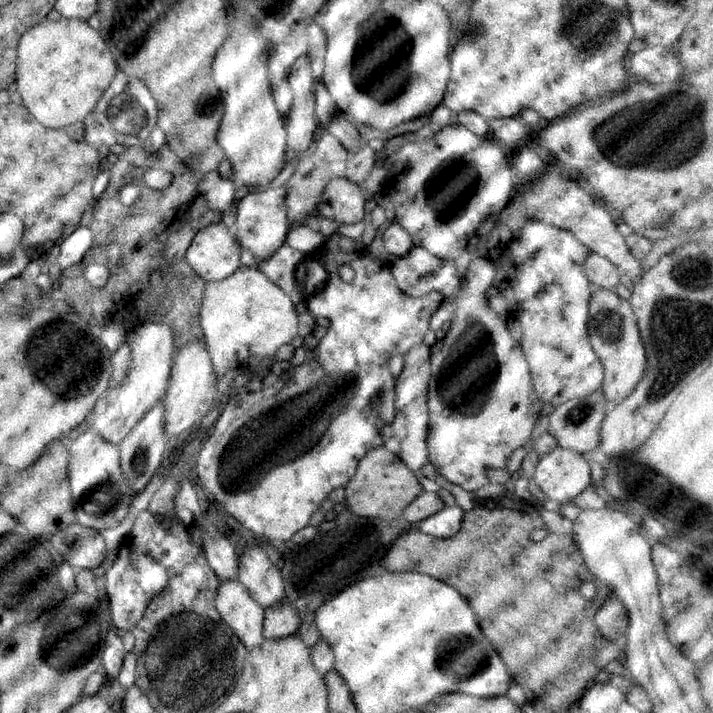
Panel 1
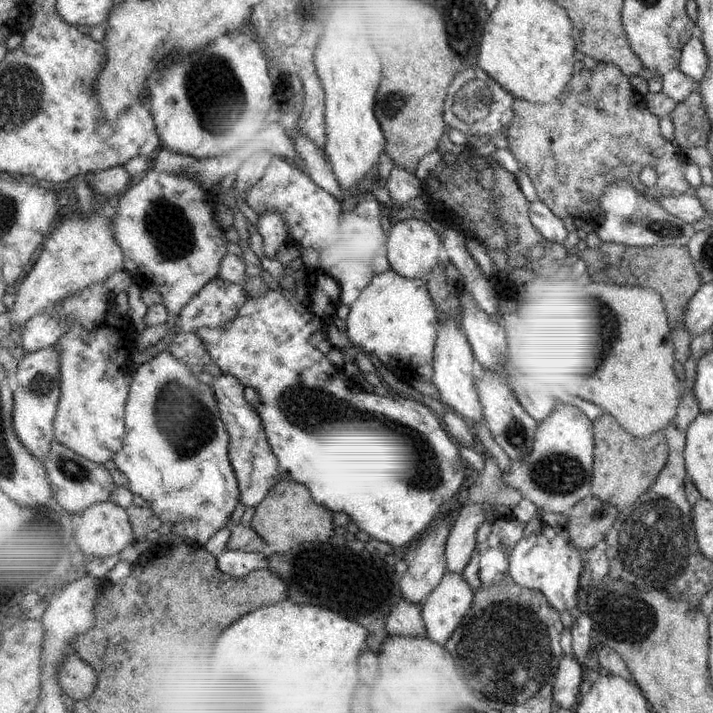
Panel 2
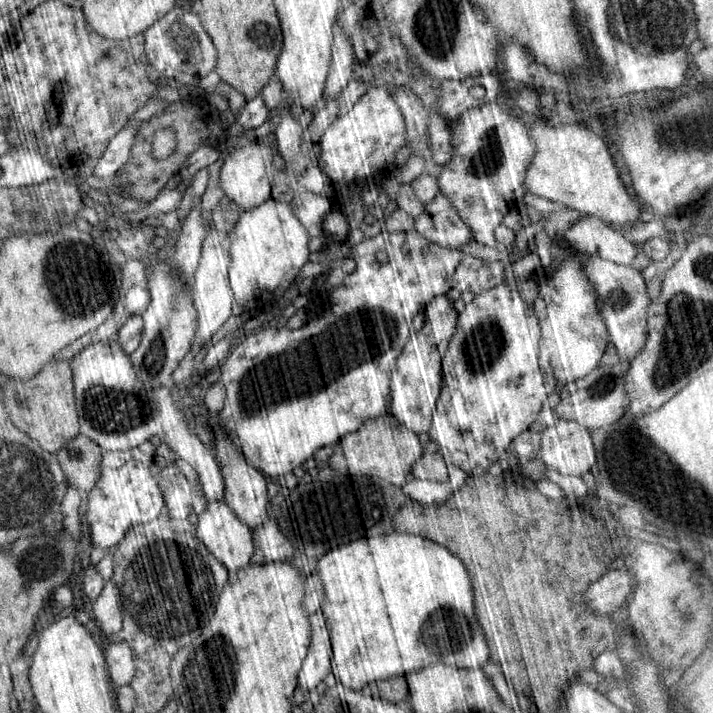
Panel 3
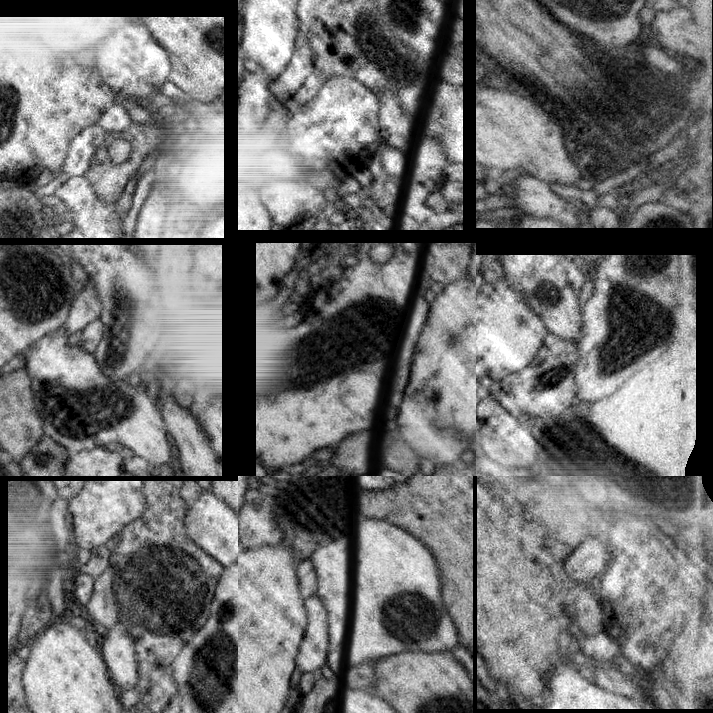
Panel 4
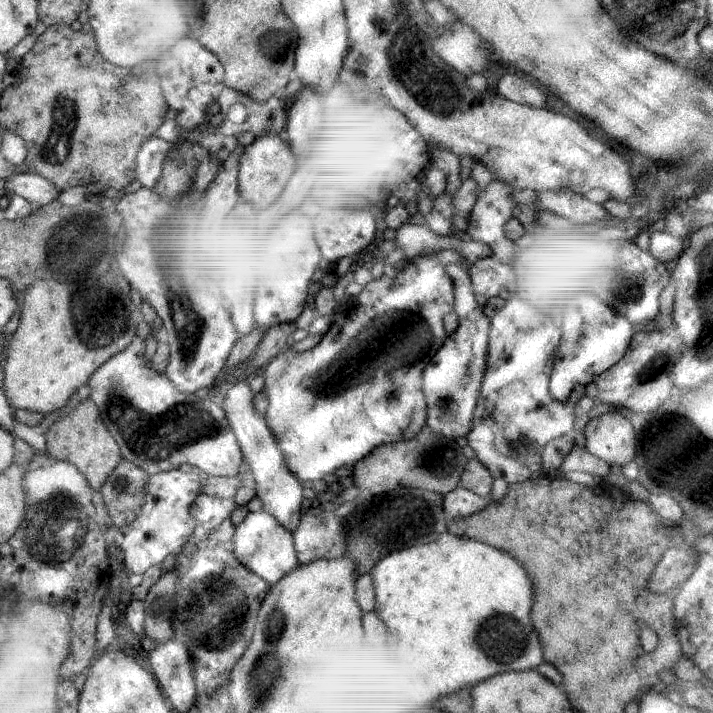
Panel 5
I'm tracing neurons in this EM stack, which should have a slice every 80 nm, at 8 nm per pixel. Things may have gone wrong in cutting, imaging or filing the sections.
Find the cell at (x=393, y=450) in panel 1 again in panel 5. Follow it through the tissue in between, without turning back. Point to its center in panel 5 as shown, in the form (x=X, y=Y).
(x=450, y=383)

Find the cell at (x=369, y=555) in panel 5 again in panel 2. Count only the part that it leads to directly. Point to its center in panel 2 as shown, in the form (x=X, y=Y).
(x=318, y=573)

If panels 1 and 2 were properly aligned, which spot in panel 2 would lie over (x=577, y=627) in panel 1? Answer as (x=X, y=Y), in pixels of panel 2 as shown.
(x=121, y=686)

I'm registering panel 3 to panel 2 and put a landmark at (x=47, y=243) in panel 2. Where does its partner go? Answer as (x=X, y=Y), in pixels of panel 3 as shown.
(x=610, y=164)

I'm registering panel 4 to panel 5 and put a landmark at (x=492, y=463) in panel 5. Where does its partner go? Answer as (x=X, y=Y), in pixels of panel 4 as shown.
(x=424, y=446)

